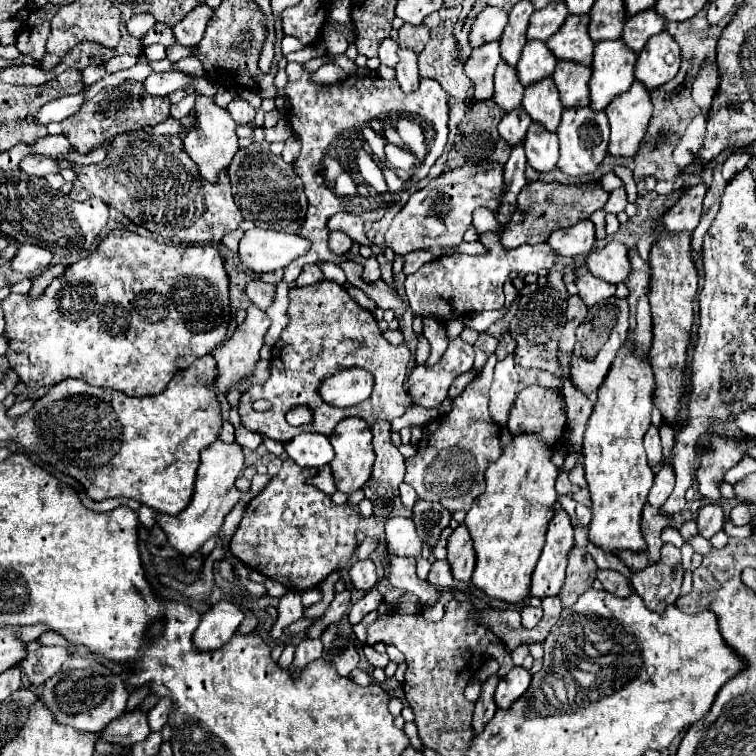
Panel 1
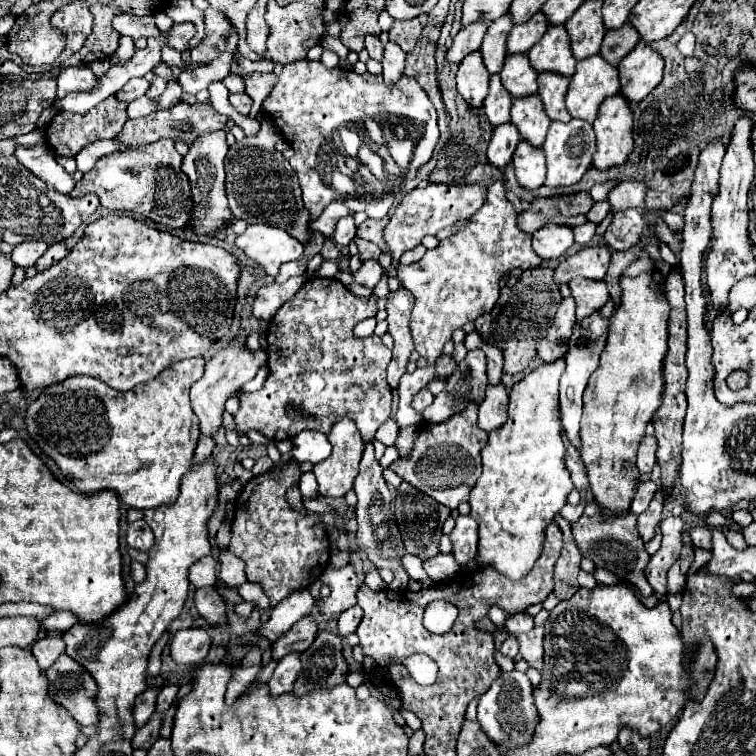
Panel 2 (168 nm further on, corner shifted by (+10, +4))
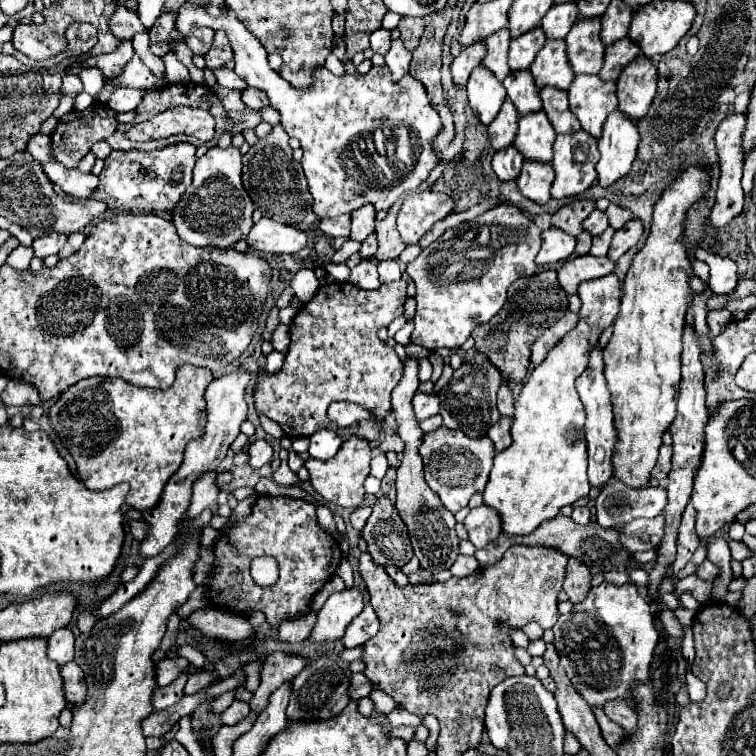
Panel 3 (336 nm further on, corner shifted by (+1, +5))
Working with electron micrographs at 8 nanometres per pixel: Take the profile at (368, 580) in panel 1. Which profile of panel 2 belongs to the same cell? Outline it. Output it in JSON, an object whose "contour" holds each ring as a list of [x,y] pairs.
{"contour":[[[346,565],[342,569],[326,569],[324,575],[320,575],[320,581],[330,585],[332,593],[328,597],[322,597],[318,601],[318,613],[330,621],[336,619],[342,611],[356,605],[356,591],[358,591],[358,579],[352,565]]]}

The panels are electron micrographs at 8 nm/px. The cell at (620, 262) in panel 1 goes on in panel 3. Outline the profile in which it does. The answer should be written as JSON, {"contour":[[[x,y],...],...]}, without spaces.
{"contour":[[[573,256],[571,260],[563,262],[563,266],[557,270],[559,274],[559,284],[567,294],[575,294],[577,286],[585,280],[591,278],[601,278],[607,276],[615,270],[615,262],[609,262],[607,256]]]}

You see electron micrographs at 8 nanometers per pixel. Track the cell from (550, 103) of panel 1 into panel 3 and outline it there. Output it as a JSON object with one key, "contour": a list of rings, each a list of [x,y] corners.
{"contour":[[[539,110],[537,114],[525,114],[519,118],[519,130],[513,144],[527,160],[551,162],[555,136],[557,134],[553,134],[549,118],[545,118],[545,112]]]}

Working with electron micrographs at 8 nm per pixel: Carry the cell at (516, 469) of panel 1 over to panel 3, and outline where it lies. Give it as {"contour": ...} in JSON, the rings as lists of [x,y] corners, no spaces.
{"contour":[[[615,274],[581,282],[579,324],[533,368],[515,402],[515,420],[511,426],[513,444],[495,454],[489,482],[483,492],[483,504],[501,516],[503,534],[529,534],[541,522],[555,518],[563,506],[589,494],[587,448],[585,448],[585,412],[573,386],[577,374],[587,368],[589,350],[601,332],[615,320],[621,300],[621,284]]]}

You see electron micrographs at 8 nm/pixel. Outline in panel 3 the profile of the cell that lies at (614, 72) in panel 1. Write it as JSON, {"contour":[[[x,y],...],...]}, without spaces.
{"contour":[[[579,74],[571,88],[569,88],[569,108],[571,112],[579,118],[581,128],[587,130],[591,136],[599,138],[601,136],[601,128],[605,118],[617,110],[617,82],[603,82],[599,76],[589,76],[589,74]]]}

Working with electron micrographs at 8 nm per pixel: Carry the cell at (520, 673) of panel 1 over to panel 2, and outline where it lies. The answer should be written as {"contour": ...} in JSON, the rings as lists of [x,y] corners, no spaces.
{"contour":[[[520,671],[502,673],[478,701],[478,725],[496,745],[502,745],[504,749],[522,747],[530,743],[538,721],[540,713],[534,705],[534,687],[526,673]]]}

